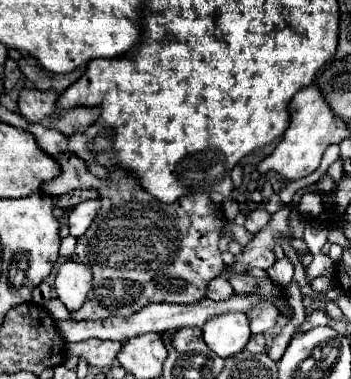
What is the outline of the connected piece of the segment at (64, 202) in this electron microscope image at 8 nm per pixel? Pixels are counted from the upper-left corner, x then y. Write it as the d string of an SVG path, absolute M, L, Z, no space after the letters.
M73 191L65 197L59 197L55 201L55 207L63 209L63 211L71 211L73 207L77 207L81 201L87 201L87 199L95 199L97 197L97 191Z

